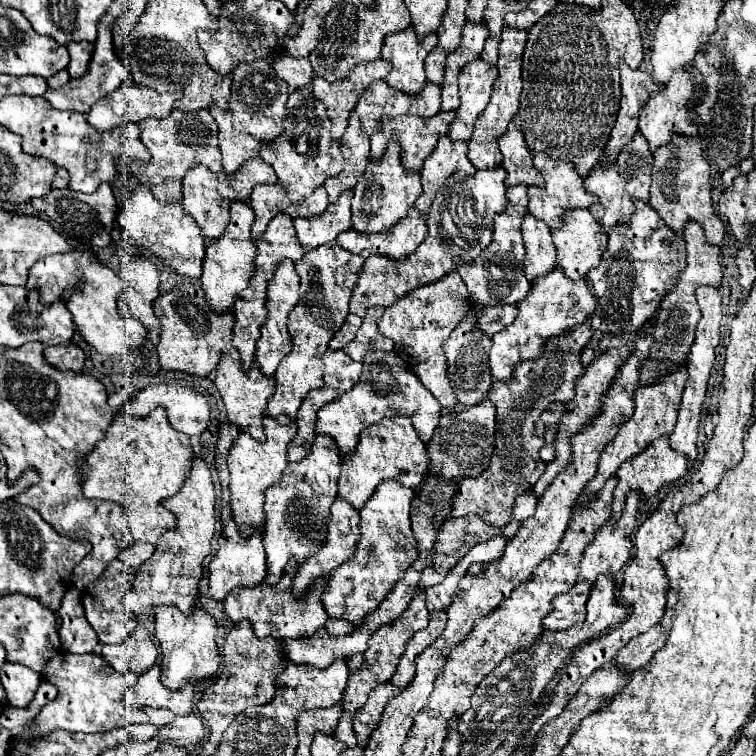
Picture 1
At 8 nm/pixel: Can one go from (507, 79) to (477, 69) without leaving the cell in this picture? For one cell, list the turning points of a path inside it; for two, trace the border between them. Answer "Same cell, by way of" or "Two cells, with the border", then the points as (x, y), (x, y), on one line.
Two cells, with the border (468, 143), (468, 140), (472, 137), (474, 124), (478, 116), (484, 112), (486, 106), (490, 103), (494, 82), (497, 80), (498, 75), (496, 65)

